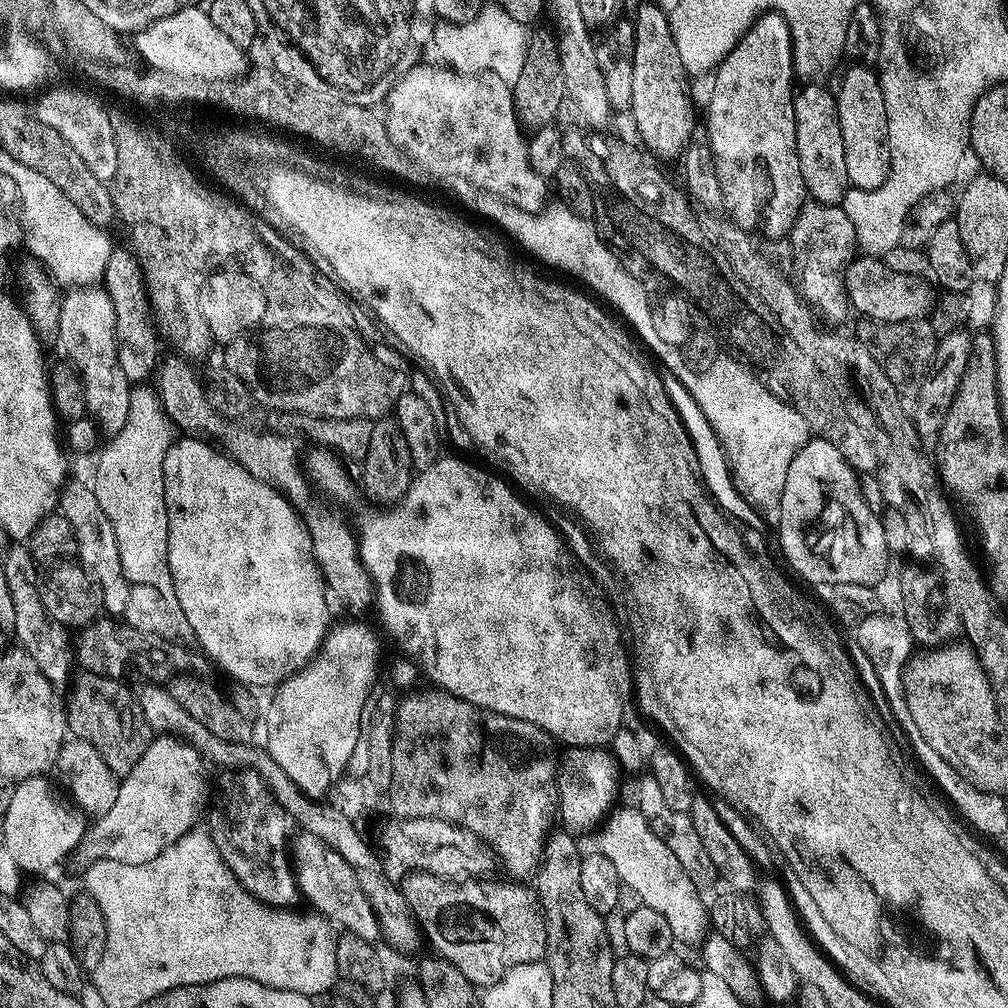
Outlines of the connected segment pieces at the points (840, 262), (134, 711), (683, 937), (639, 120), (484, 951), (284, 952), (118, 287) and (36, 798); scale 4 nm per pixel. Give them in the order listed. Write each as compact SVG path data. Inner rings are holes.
M805 202L790 233L792 240L792 264L796 267L795 283L800 295L812 306L815 315L821 321L829 320L829 325L838 326L850 316L848 295L844 292L844 272L858 252L858 241L854 234L854 222L846 218L843 207L839 204L818 204Z
M93 672L78 676L71 681L72 693L66 696L66 719L71 735L90 742L115 776L123 778L138 765L138 760L154 739L153 730L140 709L137 693L133 689L131 692L123 679L112 680Z
M617 807L607 817L606 823L600 828L605 827L600 832L598 851L614 862L621 884L630 886L642 898L643 904L658 910L658 914L666 918L673 941L699 945L710 932L709 905L704 905L700 897L703 895L696 884L690 882L690 874L682 870L670 846L666 846L666 842L662 842L662 838L650 830L648 820L640 813L639 807L631 807Z
M640 4L634 23L634 102L630 119L640 131L640 140L649 153L664 160L683 157L684 149L693 139L692 100L688 97L688 80L678 46L674 46L668 25L669 13L656 4Z
M415 870L407 873L402 884L404 900L422 933L423 939L433 944L435 951L448 960L474 985L487 986L498 982L506 970L522 966L526 962L544 960L548 943L546 942L546 922L540 901L536 899L531 887L523 888L523 883L495 884L492 878L452 879Z
M193 830L174 841L172 845L166 846L164 850L156 858L144 865L126 865L120 861L94 861L93 864L87 865L84 871L84 888L83 891L94 898L94 902L98 902L98 906L102 906L102 918L106 918L106 948L110 948L114 952L114 948L122 948L122 944L142 944L140 952L142 954L158 954L158 952L166 952L168 960L168 992L182 986L198 986L199 984L208 984L212 980L221 980L222 978L250 978L254 982L262 982L262 986L270 986L274 990L286 990L294 994L302 994L303 996L311 996L320 998L323 992L328 992L335 986L338 981L338 973L336 971L336 936L334 935L333 925L329 924L323 916L319 914L311 914L307 916L304 912L292 912L296 910L285 910L283 908L272 908L268 904L263 904L258 898L254 898L242 886L242 882L238 882L238 878L234 878L234 874L230 870L230 866L226 866L226 862L222 862L222 854L218 854L218 846L214 846L212 836L207 830ZM152 942L162 942L162 950L142 950L146 948L146 944Z
M113 247L102 277L102 287L110 294L110 302L114 304L114 322L116 323L116 341L118 342L118 366L122 366L122 374L133 385L140 386L153 379L161 359L162 351L156 342L157 331L150 317L150 304L146 297L146 284L133 253Z
M31 776L28 780L19 781L13 787L10 810L6 810L6 818L2 822L6 835L21 836L28 843L24 860L22 856L22 864L27 871L28 868L32 872L50 871L55 864L62 863L68 855L72 856L84 837L86 827L84 813L72 803L71 799L62 795L61 789L55 783L53 784L44 776Z

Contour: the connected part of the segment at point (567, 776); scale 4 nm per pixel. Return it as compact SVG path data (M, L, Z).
M573 748L564 760L563 758L557 765L557 776L555 785L557 790L557 809L558 816L561 816L565 831L571 832L573 835L580 836L582 832L588 831L596 822L601 823L613 809L617 803L616 796L618 794L618 764L613 753L606 748Z

